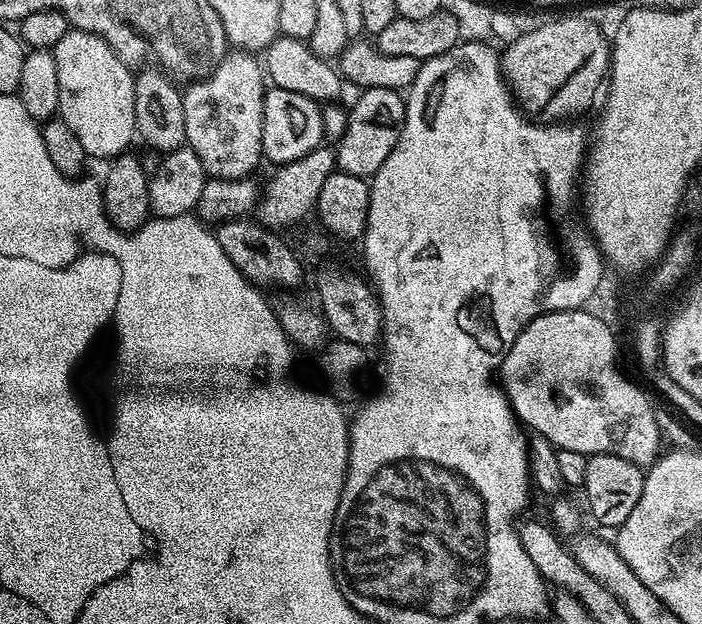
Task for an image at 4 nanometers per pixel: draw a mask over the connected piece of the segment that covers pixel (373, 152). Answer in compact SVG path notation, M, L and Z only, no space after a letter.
M366 88L359 93L348 113L348 129L335 145L336 167L346 174L354 174L370 178L390 158L390 150L398 142L402 134L402 126L406 118L406 100L394 88Z

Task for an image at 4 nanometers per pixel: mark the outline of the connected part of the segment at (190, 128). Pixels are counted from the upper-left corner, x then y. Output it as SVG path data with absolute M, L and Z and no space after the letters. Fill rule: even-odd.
M232 50L225 55L224 59L220 61L212 70L211 76L205 76L197 79L187 89L183 89L182 95L184 97L184 113L186 114L186 144L187 147L194 150L194 154L198 154L198 158L202 158L202 166L204 171L208 173L209 177L217 180L242 180L253 175L259 164L264 160L264 151L262 150L262 106L264 105L264 94L266 91L266 72L262 67L261 61L255 55L249 54L243 50Z

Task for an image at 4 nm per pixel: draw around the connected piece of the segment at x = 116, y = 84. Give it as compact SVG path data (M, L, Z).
M70 30L51 54L58 72L59 119L74 130L89 157L119 156L136 136L133 69L121 62L105 40L89 32Z

